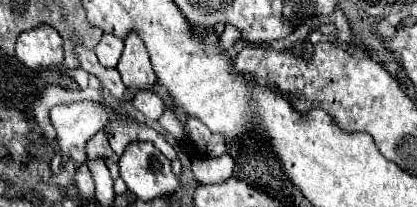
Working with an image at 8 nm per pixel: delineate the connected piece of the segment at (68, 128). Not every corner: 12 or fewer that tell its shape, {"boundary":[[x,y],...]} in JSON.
{"boundary":[[96,102],[54,106],[60,164],[86,162],[86,142],[108,122]]}

